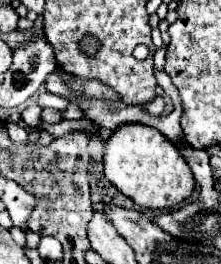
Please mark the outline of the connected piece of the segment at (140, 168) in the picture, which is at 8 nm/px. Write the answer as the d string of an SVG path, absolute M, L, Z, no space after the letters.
M123 125L111 133L105 143L103 157L105 177L135 205L145 209L173 209L181 201L189 199L195 189L193 173L179 153L157 129L147 125Z

